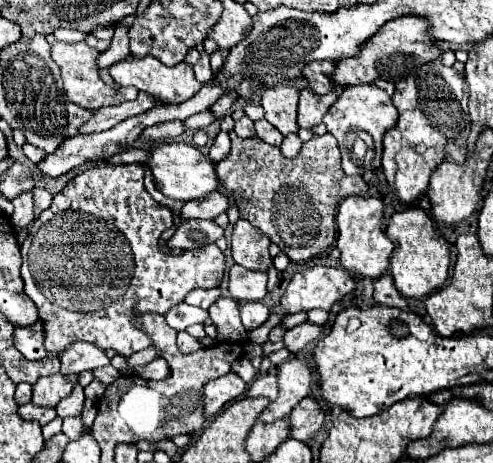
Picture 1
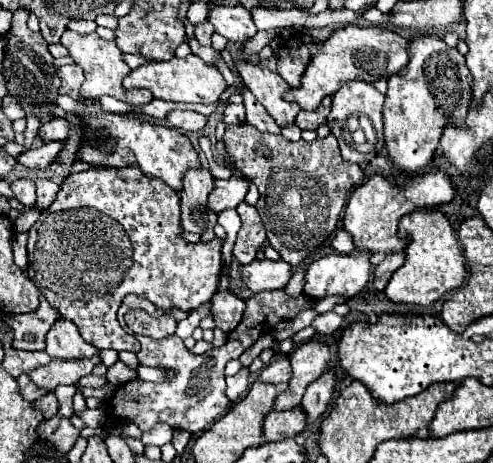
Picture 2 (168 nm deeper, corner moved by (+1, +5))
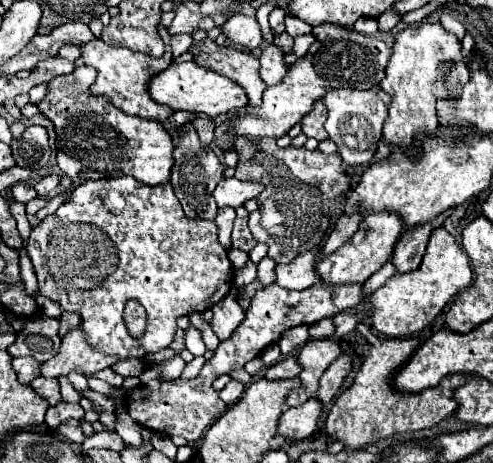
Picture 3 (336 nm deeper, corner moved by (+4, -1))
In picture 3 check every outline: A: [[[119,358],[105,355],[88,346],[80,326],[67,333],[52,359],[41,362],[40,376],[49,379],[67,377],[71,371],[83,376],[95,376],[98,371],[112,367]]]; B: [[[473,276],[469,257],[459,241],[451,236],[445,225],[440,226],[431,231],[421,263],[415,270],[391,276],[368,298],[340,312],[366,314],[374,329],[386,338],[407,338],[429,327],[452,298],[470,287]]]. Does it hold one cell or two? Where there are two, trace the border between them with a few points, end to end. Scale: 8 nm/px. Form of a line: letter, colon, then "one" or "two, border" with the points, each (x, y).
A: one
B: one

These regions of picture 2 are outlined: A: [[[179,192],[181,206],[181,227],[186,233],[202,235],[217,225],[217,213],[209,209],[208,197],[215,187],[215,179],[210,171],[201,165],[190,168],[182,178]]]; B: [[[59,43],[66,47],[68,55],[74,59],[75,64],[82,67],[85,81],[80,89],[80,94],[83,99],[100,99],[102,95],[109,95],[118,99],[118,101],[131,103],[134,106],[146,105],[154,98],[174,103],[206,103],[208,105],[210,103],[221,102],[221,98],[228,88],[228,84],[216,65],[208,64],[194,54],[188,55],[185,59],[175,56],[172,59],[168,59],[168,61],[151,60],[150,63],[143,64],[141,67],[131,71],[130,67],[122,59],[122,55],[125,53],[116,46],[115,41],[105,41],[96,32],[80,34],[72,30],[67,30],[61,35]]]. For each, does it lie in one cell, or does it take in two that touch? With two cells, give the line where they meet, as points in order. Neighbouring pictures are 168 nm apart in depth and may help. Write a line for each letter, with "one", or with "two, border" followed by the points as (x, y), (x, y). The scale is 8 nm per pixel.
A: one
B: two, border (131, 71), (122, 80), (122, 84), (126, 88), (145, 88), (155, 97)

